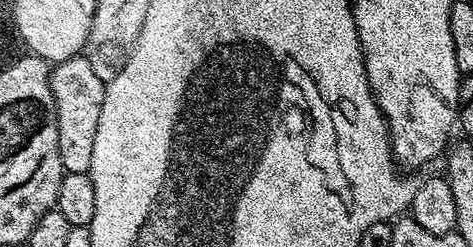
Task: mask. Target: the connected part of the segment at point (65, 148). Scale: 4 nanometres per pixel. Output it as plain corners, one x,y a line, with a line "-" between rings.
85,55
57,62
50,71
50,90
58,124
60,163
67,173
89,173
92,167
92,147
96,144
96,127
100,127
100,111
104,103
107,82
97,77

